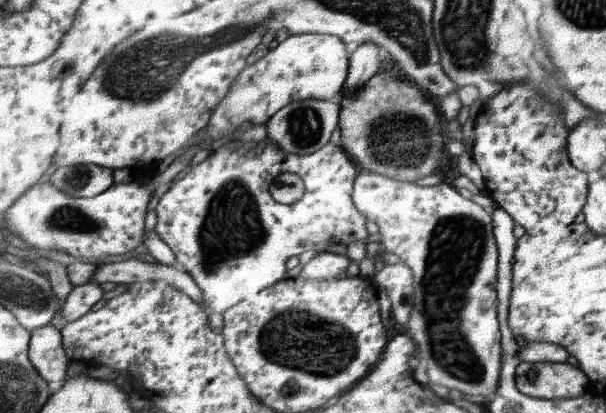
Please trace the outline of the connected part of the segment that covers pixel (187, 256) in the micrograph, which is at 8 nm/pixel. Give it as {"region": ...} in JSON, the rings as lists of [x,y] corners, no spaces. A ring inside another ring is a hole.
{"region":[[[245,136],[239,139],[221,141],[213,147],[213,152],[208,155],[203,162],[187,168],[187,170],[172,183],[169,190],[161,196],[155,209],[156,214],[158,214],[158,222],[154,231],[162,238],[162,241],[168,244],[172,253],[174,253],[177,266],[186,270],[190,274],[190,277],[194,279],[194,283],[196,283],[198,289],[202,291],[204,303],[206,303],[210,309],[214,309],[214,311],[223,314],[226,309],[230,309],[230,307],[236,305],[236,303],[240,303],[242,299],[246,299],[249,295],[254,295],[261,289],[266,289],[266,287],[270,287],[274,285],[274,283],[278,283],[278,281],[286,279],[286,261],[288,261],[290,257],[300,255],[304,253],[304,251],[324,252],[333,243],[348,244],[359,239],[364,242],[366,241],[369,235],[368,231],[366,231],[367,220],[363,217],[364,215],[354,207],[354,201],[352,201],[352,190],[357,175],[358,169],[356,169],[356,165],[350,161],[350,157],[348,157],[346,151],[344,151],[340,145],[332,144],[331,142],[322,146],[318,151],[310,153],[310,155],[300,156],[294,153],[287,153],[284,149],[280,149],[280,147],[269,138],[255,142]],[[282,173],[294,173],[303,181],[305,187],[304,195],[296,201],[296,203],[284,205],[283,203],[274,201],[274,198],[270,195],[269,187],[271,181]]]}

